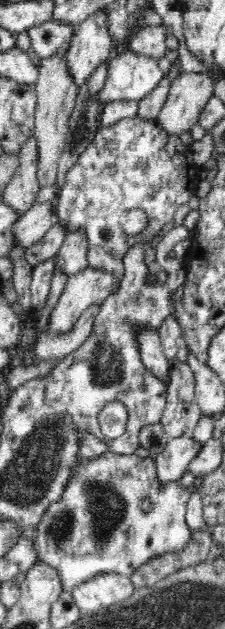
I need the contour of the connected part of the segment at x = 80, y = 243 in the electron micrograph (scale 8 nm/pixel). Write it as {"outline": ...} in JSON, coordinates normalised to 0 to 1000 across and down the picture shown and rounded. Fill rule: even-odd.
{"outline":[[[364,369],[302,370],[240,407],[244,421],[302,442],[320,437],[347,437],[347,434],[364,434],[373,428],[396,424],[396,394]]]}

